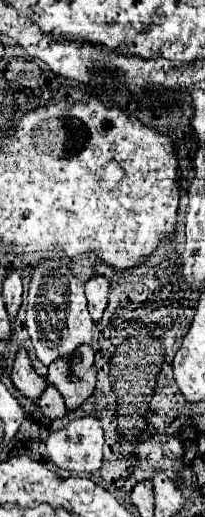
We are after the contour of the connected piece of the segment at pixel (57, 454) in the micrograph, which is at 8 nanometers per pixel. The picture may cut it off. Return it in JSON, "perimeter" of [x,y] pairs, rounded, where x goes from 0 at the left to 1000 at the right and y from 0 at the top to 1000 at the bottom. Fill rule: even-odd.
{"perimeter":[[[459,805],[351,812],[322,828],[254,836],[224,851],[244,890],[283,905],[371,917],[449,917],[498,901],[498,863],[498,824]]]}

